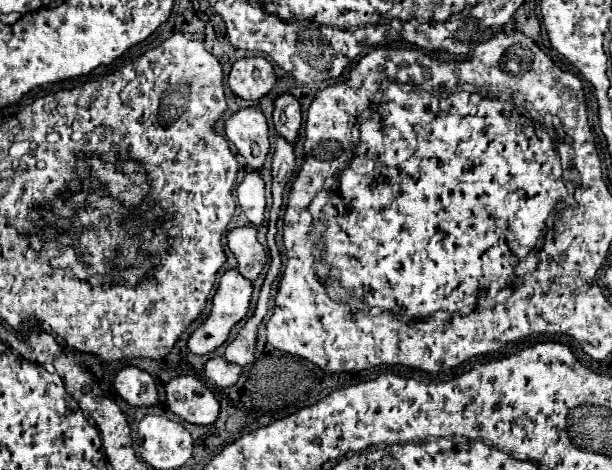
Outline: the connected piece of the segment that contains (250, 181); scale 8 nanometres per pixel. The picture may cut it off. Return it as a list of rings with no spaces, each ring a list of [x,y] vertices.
[[[246,172],[244,180],[238,186],[238,202],[250,220],[254,228],[258,228],[264,222],[264,208],[266,208],[266,194],[264,194],[264,182],[260,174]]]

